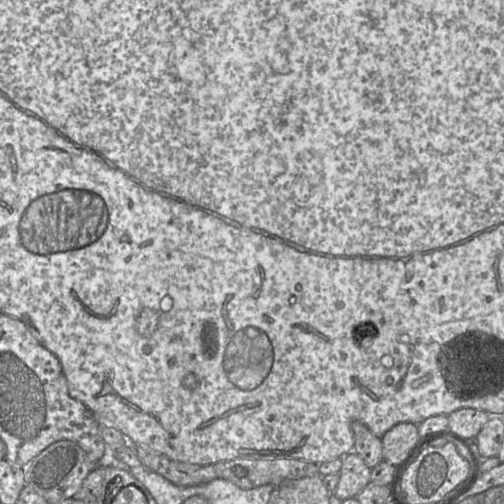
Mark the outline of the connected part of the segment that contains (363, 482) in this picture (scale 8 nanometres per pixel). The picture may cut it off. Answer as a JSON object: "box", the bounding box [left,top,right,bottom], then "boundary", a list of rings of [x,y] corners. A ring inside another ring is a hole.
{"box":[334,450,371,500],"boundary":[[[353,450],[342,457],[340,481],[334,495],[340,500],[356,498],[371,482],[371,470],[364,460]]]}

